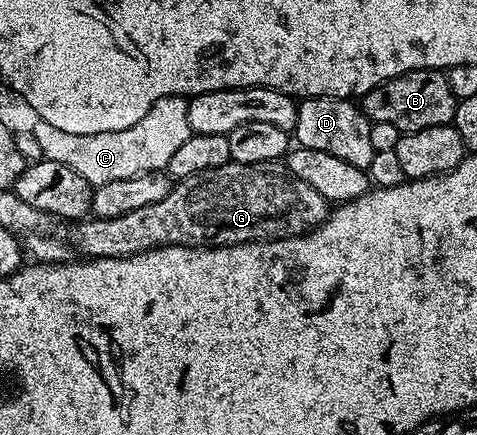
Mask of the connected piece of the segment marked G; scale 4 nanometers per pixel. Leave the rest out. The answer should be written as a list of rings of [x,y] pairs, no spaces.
[[[231,161],[227,165],[219,165],[219,169],[207,169],[174,182],[171,193],[167,193],[163,201],[155,201],[155,205],[123,213],[123,217],[86,217],[74,222],[71,247],[74,252],[82,251],[82,256],[106,259],[138,255],[156,247],[230,247],[236,243],[262,243],[264,239],[290,239],[296,235],[306,235],[327,218],[330,210],[329,200],[311,189],[307,181],[299,181],[299,177],[291,174],[289,168],[280,162],[243,165]]]

